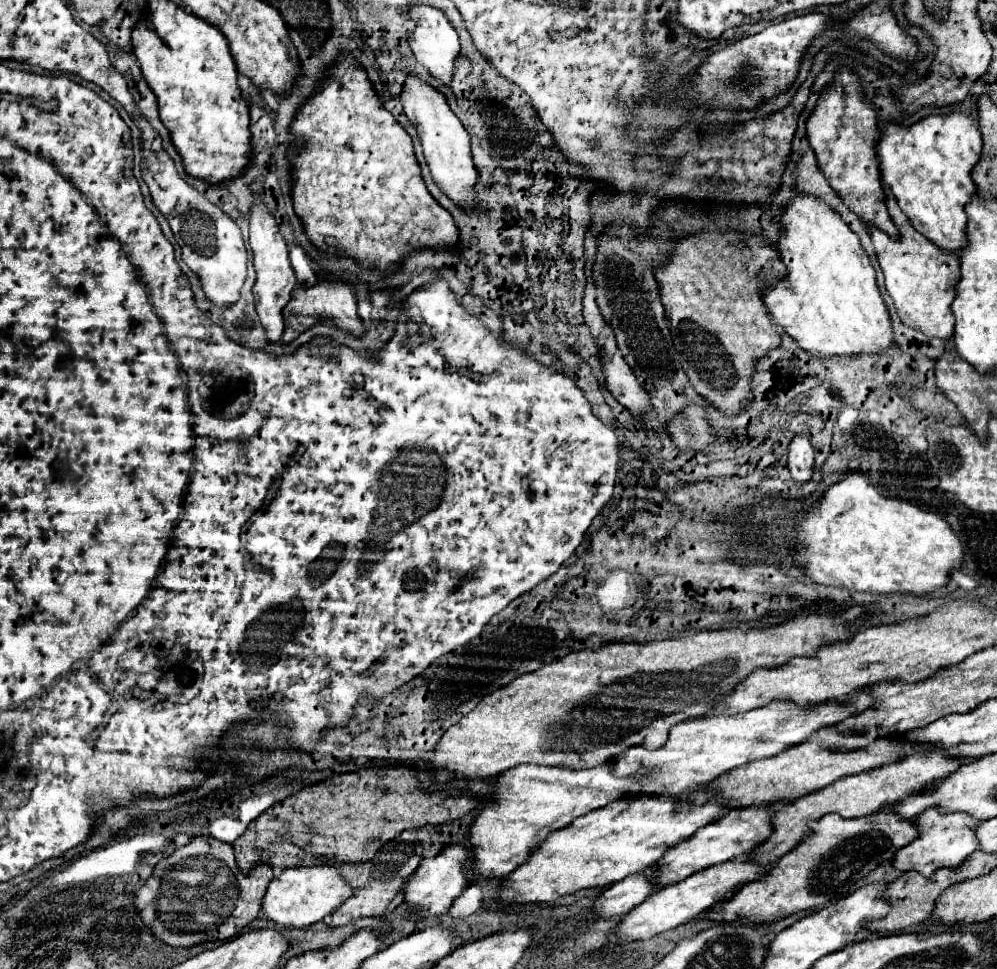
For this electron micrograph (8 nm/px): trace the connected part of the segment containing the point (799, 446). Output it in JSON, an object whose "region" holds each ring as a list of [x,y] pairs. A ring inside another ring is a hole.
{"region":[[[794,435],[788,447],[788,469],[798,483],[806,483],[812,477],[814,449],[804,435]]]}

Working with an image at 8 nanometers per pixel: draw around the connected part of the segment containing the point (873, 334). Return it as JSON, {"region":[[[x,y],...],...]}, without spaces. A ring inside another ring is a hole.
{"region":[[[796,193],[794,199],[784,207],[782,215],[780,215],[780,239],[778,239],[778,253],[780,253],[780,259],[782,263],[786,265],[786,277],[772,283],[770,287],[764,287],[760,293],[762,293],[762,301],[770,313],[770,319],[780,325],[792,339],[798,341],[798,345],[806,351],[810,351],[812,355],[818,355],[818,357],[830,357],[830,355],[852,355],[852,353],[880,353],[884,349],[888,349],[894,341],[892,341],[892,325],[890,325],[890,315],[888,315],[888,309],[880,297],[880,291],[876,287],[876,275],[874,275],[874,267],[870,265],[870,257],[866,255],[866,251],[862,249],[860,245],[860,239],[850,231],[850,227],[840,219],[840,215],[836,215],[836,211],[832,211],[820,197],[814,197],[810,193]]]}

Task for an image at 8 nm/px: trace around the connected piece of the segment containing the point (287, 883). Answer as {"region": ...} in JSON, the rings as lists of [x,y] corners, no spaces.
{"region":[[[336,865],[290,867],[270,881],[266,897],[262,901],[262,911],[266,919],[276,921],[282,927],[308,927],[336,911],[350,895],[352,887],[338,873]]]}

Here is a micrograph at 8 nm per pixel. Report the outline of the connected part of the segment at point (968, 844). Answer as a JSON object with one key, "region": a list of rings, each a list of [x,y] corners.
{"region":[[[930,807],[918,815],[916,825],[920,827],[920,835],[912,845],[896,851],[896,855],[894,855],[896,869],[902,869],[902,871],[914,869],[914,871],[920,871],[922,875],[930,875],[940,867],[954,869],[970,853],[974,853],[980,847],[978,837],[976,837],[978,821],[972,815],[964,815],[964,813],[942,813],[940,815],[938,807]]]}

